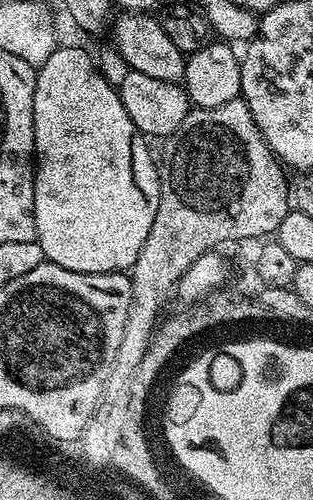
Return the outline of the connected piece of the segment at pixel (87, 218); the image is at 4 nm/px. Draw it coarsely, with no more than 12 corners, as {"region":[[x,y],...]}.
{"region":[[63,47],[34,85],[36,242],[124,273],[158,163],[119,90]]}

